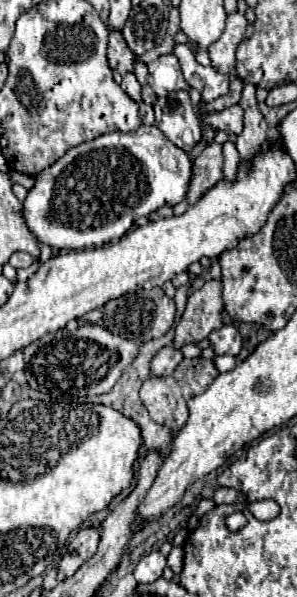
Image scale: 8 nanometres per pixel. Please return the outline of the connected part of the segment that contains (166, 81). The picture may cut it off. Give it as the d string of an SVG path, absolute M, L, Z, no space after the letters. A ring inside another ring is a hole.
M163 55L157 61L149 63L147 67L149 67L149 85L157 93L157 97L165 97L169 93L185 89L181 65L175 55Z

